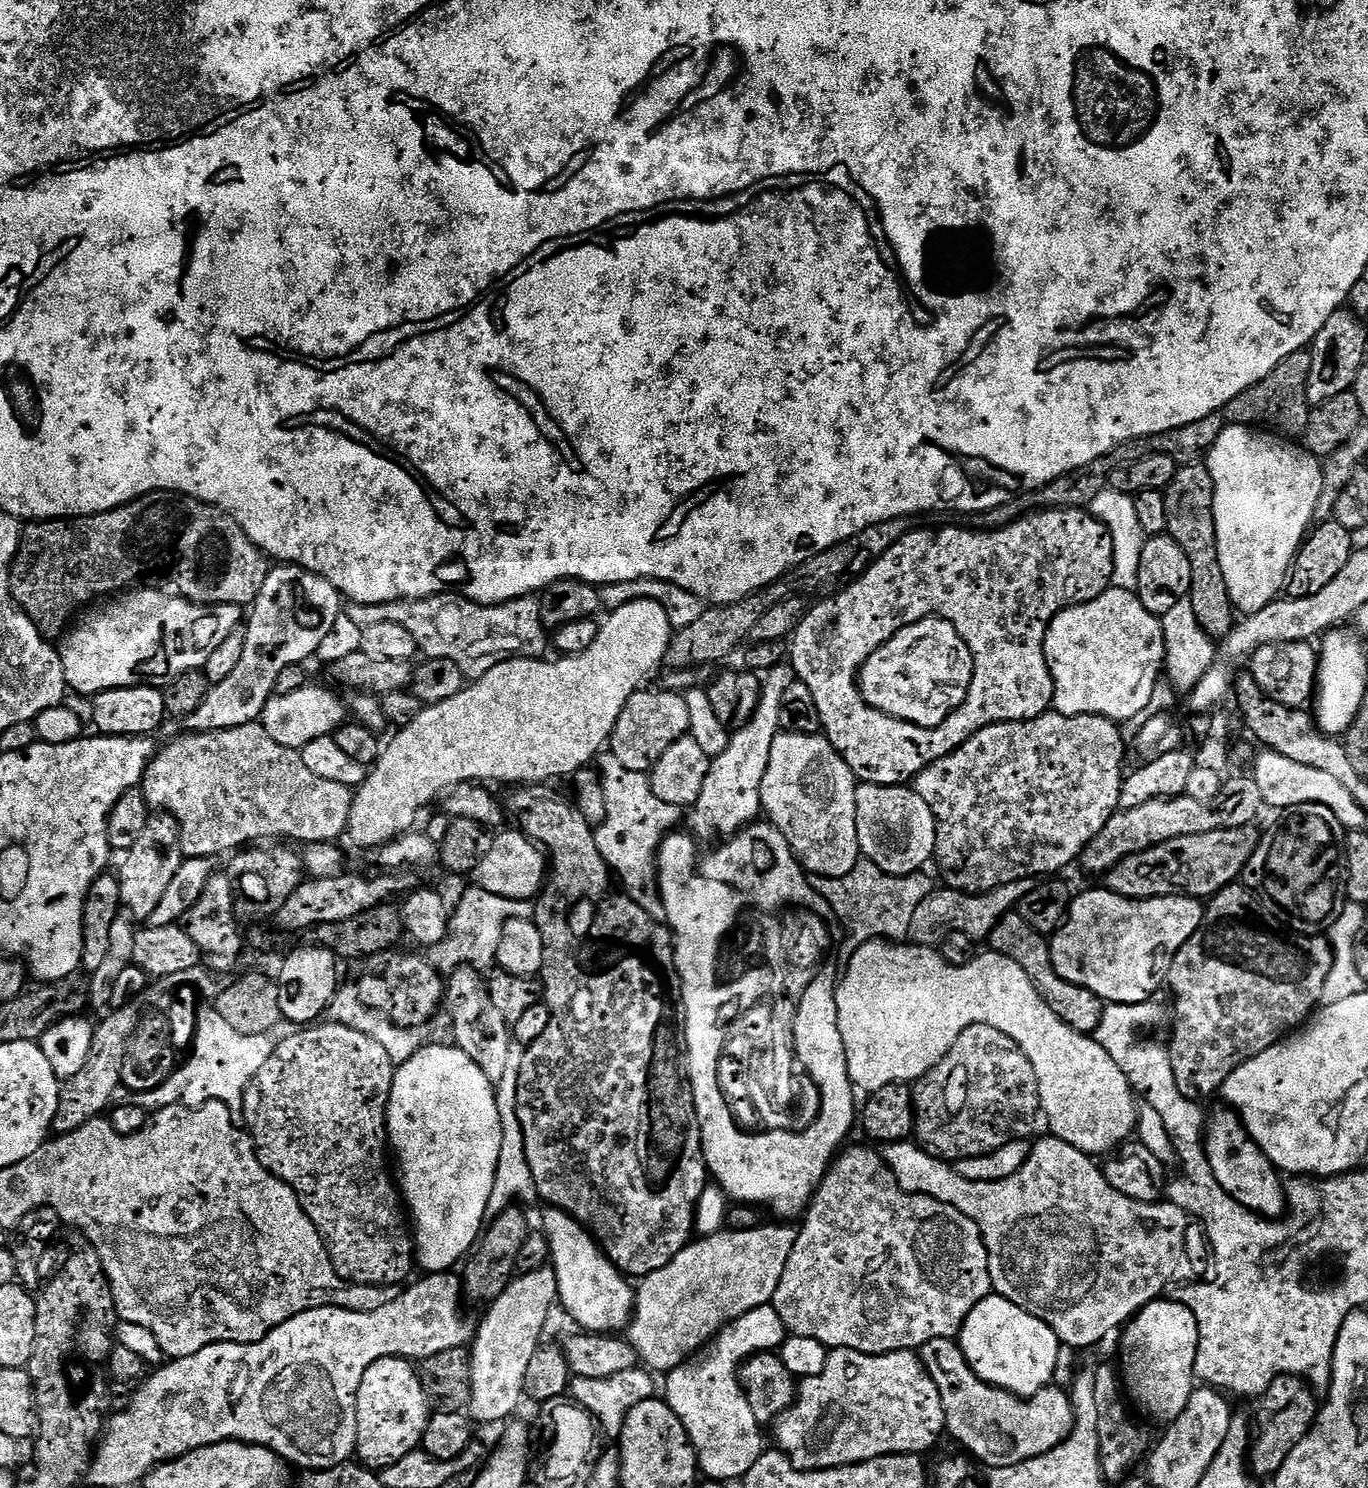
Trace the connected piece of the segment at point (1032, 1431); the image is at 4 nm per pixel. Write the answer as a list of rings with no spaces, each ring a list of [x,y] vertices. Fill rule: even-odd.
[[[953,1338],[932,1339],[920,1349],[920,1357],[924,1367],[931,1374],[932,1380],[938,1386],[940,1405],[943,1408],[944,1425],[947,1435],[970,1450],[978,1458],[989,1457],[989,1467],[1005,1468],[1040,1457],[1054,1449],[1072,1432],[1075,1424],[1075,1408],[1071,1404],[1071,1395],[1056,1384],[1044,1387],[1036,1395],[1021,1398],[1012,1392],[984,1383],[978,1378],[966,1359],[964,1351]]]

